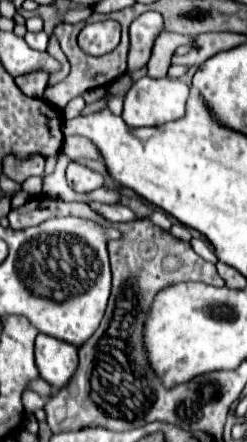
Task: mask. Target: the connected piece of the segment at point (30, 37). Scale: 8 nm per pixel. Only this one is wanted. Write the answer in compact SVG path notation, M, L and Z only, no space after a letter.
M28 32L28 34L24 36L24 40L26 40L26 44L28 44L30 48L40 50L40 52L44 52L44 50L46 50L46 46L48 46L48 36L46 36L44 32L38 32L38 34Z

